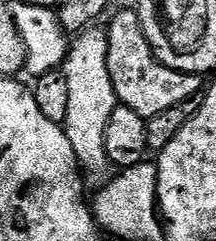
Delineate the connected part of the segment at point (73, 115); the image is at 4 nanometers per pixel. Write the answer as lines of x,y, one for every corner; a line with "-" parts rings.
91,26
75,40
78,41
69,45
66,62
60,69
68,82
68,118
64,127
68,142
72,142
72,150
78,159
85,187
97,190
104,187
112,175
108,150
104,150
104,130
108,130
108,118
119,105
118,95
108,74
105,31
101,27

